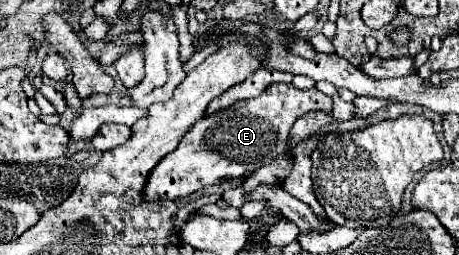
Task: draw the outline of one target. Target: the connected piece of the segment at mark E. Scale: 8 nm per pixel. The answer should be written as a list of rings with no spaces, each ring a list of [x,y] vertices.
[[[273,83],[259,97],[237,101],[229,109],[197,121],[181,139],[179,147],[163,157],[151,171],[145,185],[145,197],[149,201],[177,199],[221,181],[239,179],[245,173],[271,163],[285,151],[291,125],[301,115],[309,111],[331,111],[331,107],[331,97],[323,95],[315,87],[299,91],[291,83]]]

